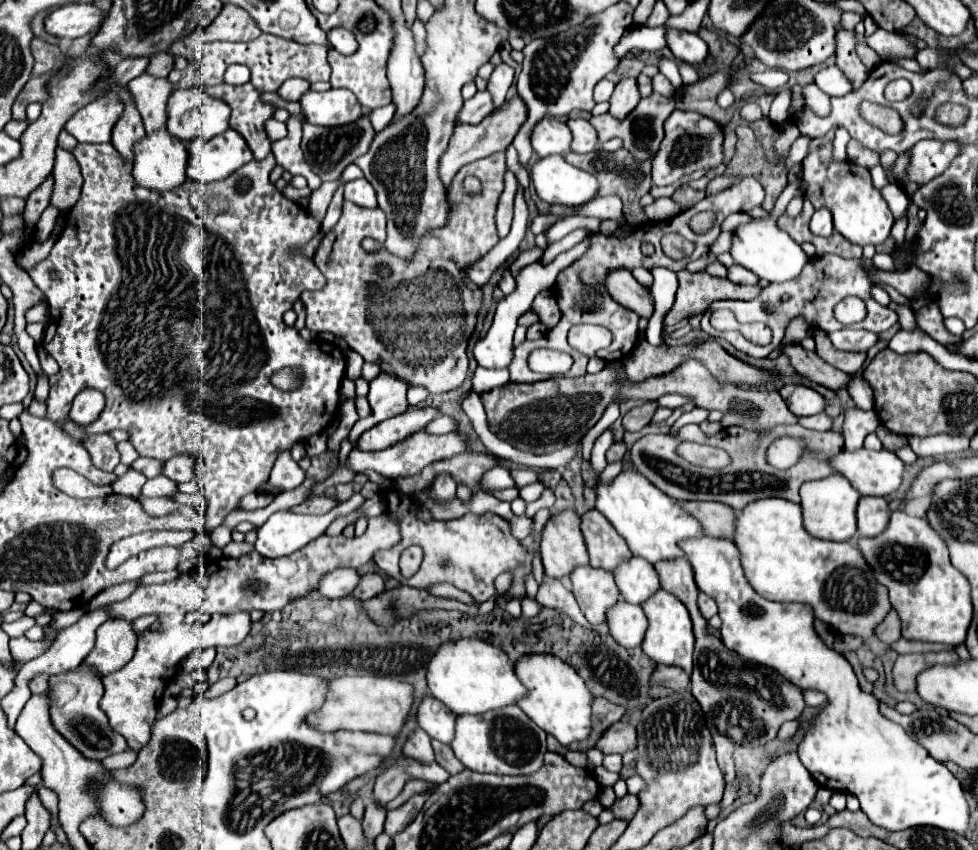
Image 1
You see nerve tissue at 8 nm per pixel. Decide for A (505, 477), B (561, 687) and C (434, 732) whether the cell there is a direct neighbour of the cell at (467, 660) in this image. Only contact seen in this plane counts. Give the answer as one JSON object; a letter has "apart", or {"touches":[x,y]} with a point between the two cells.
{"A":"apart","B":{"touches":[521,683]},"C":{"touches":[443,703]}}

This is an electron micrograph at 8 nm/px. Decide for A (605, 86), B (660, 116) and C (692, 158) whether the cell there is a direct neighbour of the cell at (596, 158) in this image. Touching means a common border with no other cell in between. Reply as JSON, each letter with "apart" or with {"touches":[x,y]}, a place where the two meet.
{"A":"apart","B":{"touches":[633,158]},"C":{"touches":[650,173]}}

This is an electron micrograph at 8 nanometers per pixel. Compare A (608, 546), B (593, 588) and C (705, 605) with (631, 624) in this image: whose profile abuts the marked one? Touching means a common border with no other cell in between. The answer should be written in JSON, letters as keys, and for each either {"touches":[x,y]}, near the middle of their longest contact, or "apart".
{"A":"apart","B":{"touches":[610,609]},"C":"apart"}

